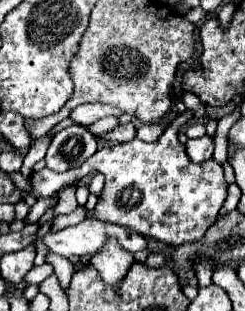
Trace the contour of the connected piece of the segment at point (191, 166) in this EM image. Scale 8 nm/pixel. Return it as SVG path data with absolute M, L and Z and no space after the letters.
M186 109L178 116L160 139L144 143L140 139L128 143L116 143L114 147L104 147L96 151L88 161L64 173L56 173L47 167L31 176L30 194L36 199L47 198L58 189L75 179L81 179L87 172L100 171L106 177L106 185L94 209L94 219L126 225L150 239L162 241L166 245L180 245L184 241L194 241L206 233L206 229L216 221L226 195L226 179L222 167L210 159L204 163L194 163L178 141L179 129L193 118L193 112Z

